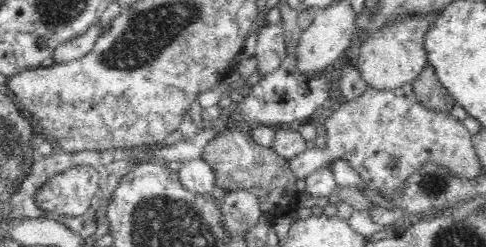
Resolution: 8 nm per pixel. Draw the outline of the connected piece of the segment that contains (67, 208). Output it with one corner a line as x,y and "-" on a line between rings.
80,165
49,178
36,193
36,206
63,218
80,218
88,212
99,186
100,173

